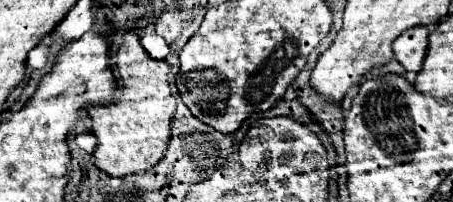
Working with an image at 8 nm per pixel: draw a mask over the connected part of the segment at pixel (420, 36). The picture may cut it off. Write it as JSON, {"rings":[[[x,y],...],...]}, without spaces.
{"rings":[[[415,27],[415,29],[407,29],[403,35],[397,37],[395,45],[393,45],[393,53],[395,59],[413,73],[421,71],[423,59],[425,59],[425,51],[427,51],[427,35],[429,35],[431,27]]]}

